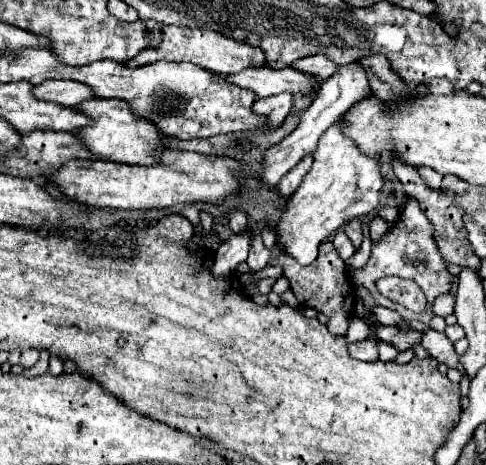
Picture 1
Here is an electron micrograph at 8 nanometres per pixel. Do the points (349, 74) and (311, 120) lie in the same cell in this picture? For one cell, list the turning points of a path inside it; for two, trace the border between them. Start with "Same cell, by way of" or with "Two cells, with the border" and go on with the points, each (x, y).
Same cell, by way of (341, 104), (313, 127)

